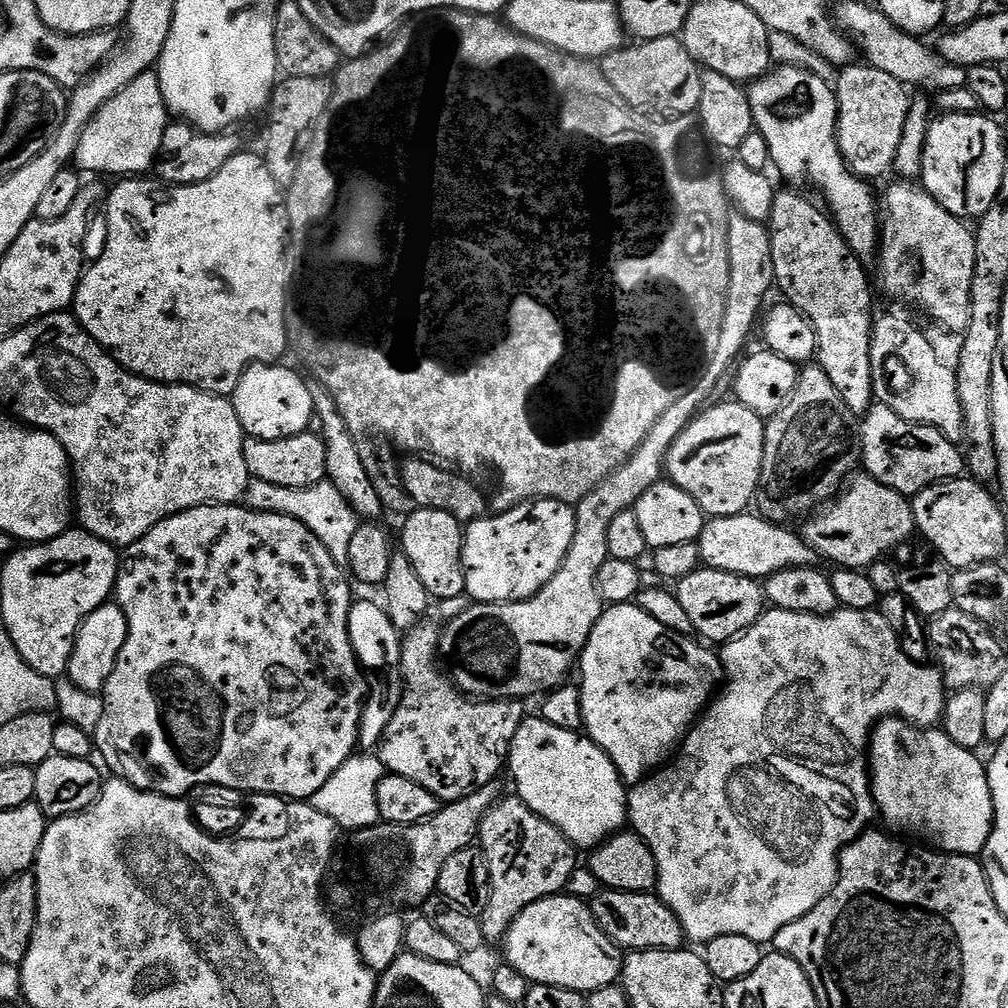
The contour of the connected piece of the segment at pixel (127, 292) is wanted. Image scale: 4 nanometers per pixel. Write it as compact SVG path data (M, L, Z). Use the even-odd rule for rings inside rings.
M242 150L234 158L230 158L230 162L226 162L226 166L222 166L222 170L218 170L218 174L214 174L214 178L210 178L201 184L177 184L169 186L159 179L142 180L146 178L124 178L112 188L112 193L107 193L106 204L108 200L108 237L104 240L104 249L100 252L100 260L91 261L90 267L81 275L80 282L76 286L76 298L74 301L74 315L83 328L91 334L92 337L104 347L119 364L123 366L127 372L132 372L135 376L144 376L147 380L158 380L162 384L191 384L194 388L200 388L203 392L212 392L215 396L225 398L231 397L232 392L238 386L238 382L242 378L242 374L252 364L270 364L279 361L280 355L290 348L290 328L284 325L284 311L287 310L288 304L290 308L290 280L288 284L288 264L284 261L284 251L288 248L288 236L290 237L290 229L288 227L288 217L290 215L286 207L286 196L282 191L282 186L274 178L274 174L270 174L268 163L265 162L263 155L256 156L248 150Z

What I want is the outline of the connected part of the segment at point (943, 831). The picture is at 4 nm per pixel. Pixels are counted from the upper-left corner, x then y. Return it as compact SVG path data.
M899 718L880 721L870 741L870 779L883 827L937 852L979 857L992 833L994 806L988 770L978 757L950 742L942 730L917 728Z

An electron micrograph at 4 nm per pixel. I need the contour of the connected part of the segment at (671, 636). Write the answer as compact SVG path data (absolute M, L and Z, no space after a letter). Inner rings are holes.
M634 602L631 604L614 604L605 607L601 611L598 622L594 626L594 630L590 634L590 638L586 642L586 646L581 652L578 661L578 673L580 672L580 684L578 683L580 710L584 719L583 731L589 740L594 741L611 758L617 771L620 772L620 779L624 781L625 785L639 784L645 776L649 775L653 770L659 769L673 755L674 749L688 735L688 729L696 723L698 717L708 707L722 680L720 657L715 651L711 652L711 650L713 651L711 647L705 646L699 639L692 636L683 636L680 632L675 632L666 626L662 626L662 622L658 622L658 618L650 618L650 614L643 612Z

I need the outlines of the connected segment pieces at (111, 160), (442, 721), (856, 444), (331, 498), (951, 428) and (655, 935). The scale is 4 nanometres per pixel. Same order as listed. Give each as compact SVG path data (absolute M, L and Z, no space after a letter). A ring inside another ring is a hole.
M150 70L144 72L130 86L124 87L110 102L104 104L102 110L89 122L73 156L75 167L86 174L105 171L108 174L118 174L117 176L136 176L145 173L142 171L149 171L155 165L156 156L161 150L162 135L169 123L170 114L161 92L159 75Z
M428 623L414 625L403 637L398 672L404 675L404 693L399 693L394 714L380 740L378 755L391 775L410 778L410 782L418 782L418 786L430 790L430 794L442 802L451 802L466 798L471 792L493 783L496 775L505 771L512 739L526 718L526 712L525 705L514 700L477 700L457 691L446 679L438 659L441 629Z
M812 362L801 367L799 373L794 394L778 414L767 417L764 426L766 442L758 512L772 524L799 521L805 514L827 505L862 464L857 417L838 398L838 390L826 378L826 370Z
M249 479L246 493L247 507L253 512L273 512L294 518L302 522L330 550L330 558L344 566L348 563L350 554L350 538L354 538L354 530L358 523L356 511L338 494L338 490L330 483L315 484L309 488L287 488L273 486L271 482Z
M902 316L877 317L872 327L871 368L873 393L881 403L887 404L904 421L936 428L952 443L963 441L964 419L955 369L940 360L933 344L916 325ZM890 358L904 364L911 374L912 382L906 391L893 393L886 382L884 365Z
M601 890L592 897L593 919L617 948L634 952L674 952L685 943L686 937L678 918L652 892L614 892Z

